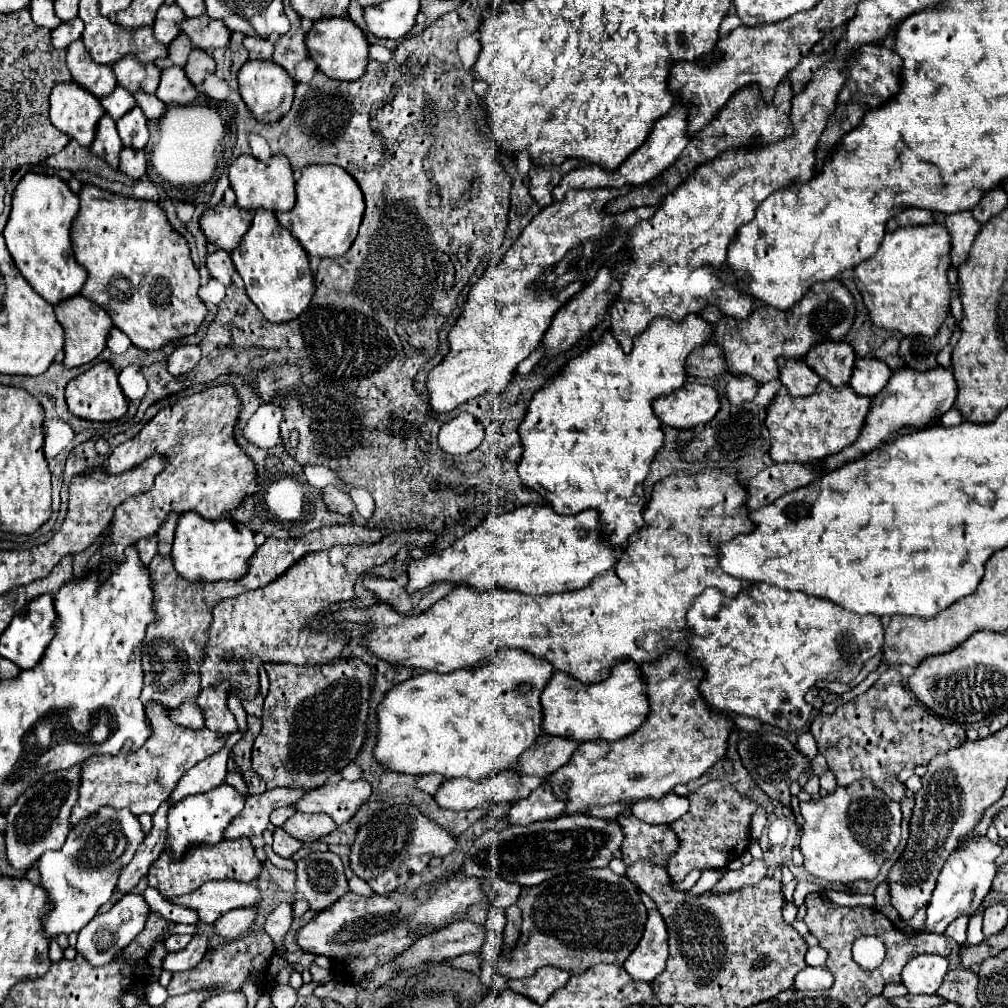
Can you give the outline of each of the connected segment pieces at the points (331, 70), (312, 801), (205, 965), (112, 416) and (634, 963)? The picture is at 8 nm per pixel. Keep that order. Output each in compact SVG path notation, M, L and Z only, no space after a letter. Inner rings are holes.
M321 18L313 22L313 28L305 36L305 44L309 56L315 60L319 70L337 80L357 80L365 74L369 54L367 54L367 38L363 30L351 18Z
M339 780L333 784L319 786L311 790L307 796L295 802L295 808L299 812L325 812L329 814L337 824L349 822L363 804L369 802L373 794L373 788L367 780Z
M265 931L251 932L238 941L208 950L203 960L193 970L174 973L167 986L167 992L171 996L177 996L177 994L193 992L193 990L219 986L219 990L213 992L213 994L219 994L219 992L229 992L229 990L241 990L241 984L247 980L257 982L263 992L269 992L271 978L267 974L267 968L269 968L271 954L273 954L273 940L265 934Z
M97 362L87 372L73 378L65 388L65 396L69 410L85 420L117 420L127 412L127 398L117 382L117 370L109 362Z
M657 910L649 912L649 920L645 924L643 938L637 948L629 954L629 960L623 968L633 976L633 980L651 982L657 974L665 970L667 964L667 928Z

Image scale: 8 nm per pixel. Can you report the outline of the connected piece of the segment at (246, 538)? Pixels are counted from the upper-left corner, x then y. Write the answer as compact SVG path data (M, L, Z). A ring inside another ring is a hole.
M197 512L181 514L173 540L173 564L175 570L187 580L239 580L249 570L249 558L257 550L253 532L229 518L207 520Z

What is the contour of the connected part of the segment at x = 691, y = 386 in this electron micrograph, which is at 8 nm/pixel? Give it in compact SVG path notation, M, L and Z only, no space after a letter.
M687 382L677 392L653 402L657 418L663 424L679 430L691 430L711 422L719 408L721 402L717 390L699 382Z

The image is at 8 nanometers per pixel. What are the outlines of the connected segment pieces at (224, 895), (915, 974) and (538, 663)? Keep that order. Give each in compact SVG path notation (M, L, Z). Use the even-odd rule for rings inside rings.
M215 880L205 882L197 892L173 898L175 904L197 910L201 922L211 922L229 910L257 906L261 902L261 892L255 882L235 882L235 880Z
M933 954L915 956L911 964L903 968L901 982L907 986L911 994L935 994L947 970L949 970L947 960L941 956L933 956Z
M499 650L495 652L495 656L487 662L481 664L477 668L463 668L463 670L455 670L449 674L439 674L439 672L425 672L419 676L413 676L397 686L393 686L387 696L383 698L383 702L377 708L377 718L379 718L379 740L375 746L375 758L385 764L387 768L395 770L395 772L403 772L403 774L417 774L417 776L425 776L425 774L443 774L447 780L451 778L471 778L471 780L481 780L485 776L489 776L491 772L501 772L507 768L513 768L519 754L529 748L537 736L541 736L541 722L543 722L543 710L539 704L539 696L549 680L549 676L553 674L553 666L549 666L549 662L545 662L543 658L537 656L529 656L529 652L521 652L521 650Z

